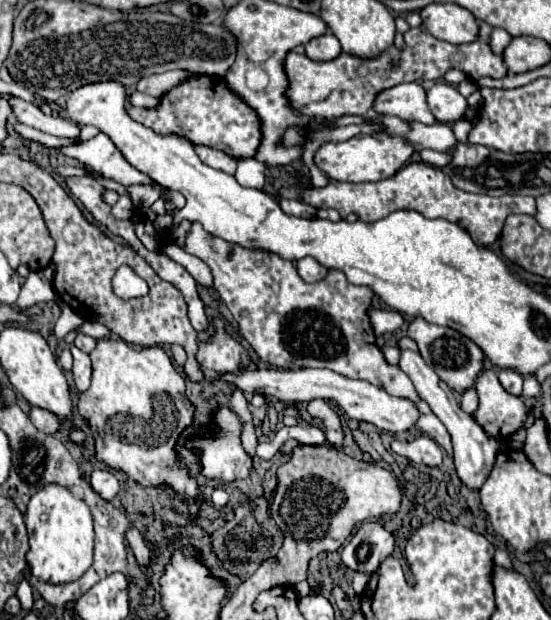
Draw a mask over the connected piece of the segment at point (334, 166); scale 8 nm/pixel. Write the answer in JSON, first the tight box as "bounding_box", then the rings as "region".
{"bounding_box":[314,131,414,182],"region":[[[382,131],[371,135],[355,136],[346,142],[326,142],[314,154],[314,162],[332,180],[378,182],[392,178],[412,156],[414,150],[404,142],[404,138],[392,138],[392,134]]]}

